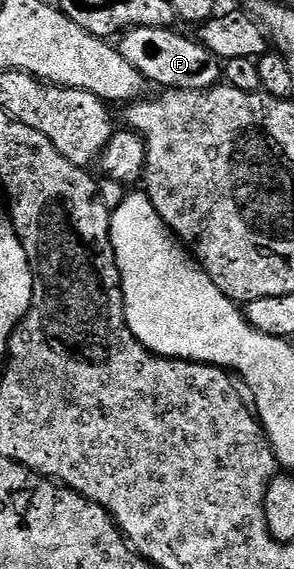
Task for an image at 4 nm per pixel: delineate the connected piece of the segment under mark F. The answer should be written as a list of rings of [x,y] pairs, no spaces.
[[[133,28],[123,31],[118,39],[117,45],[121,56],[141,72],[148,83],[156,82],[163,90],[212,90],[214,86],[220,85],[225,78],[224,63],[209,48],[205,48],[202,42],[194,37],[186,38],[183,34],[178,34],[175,28]]]

